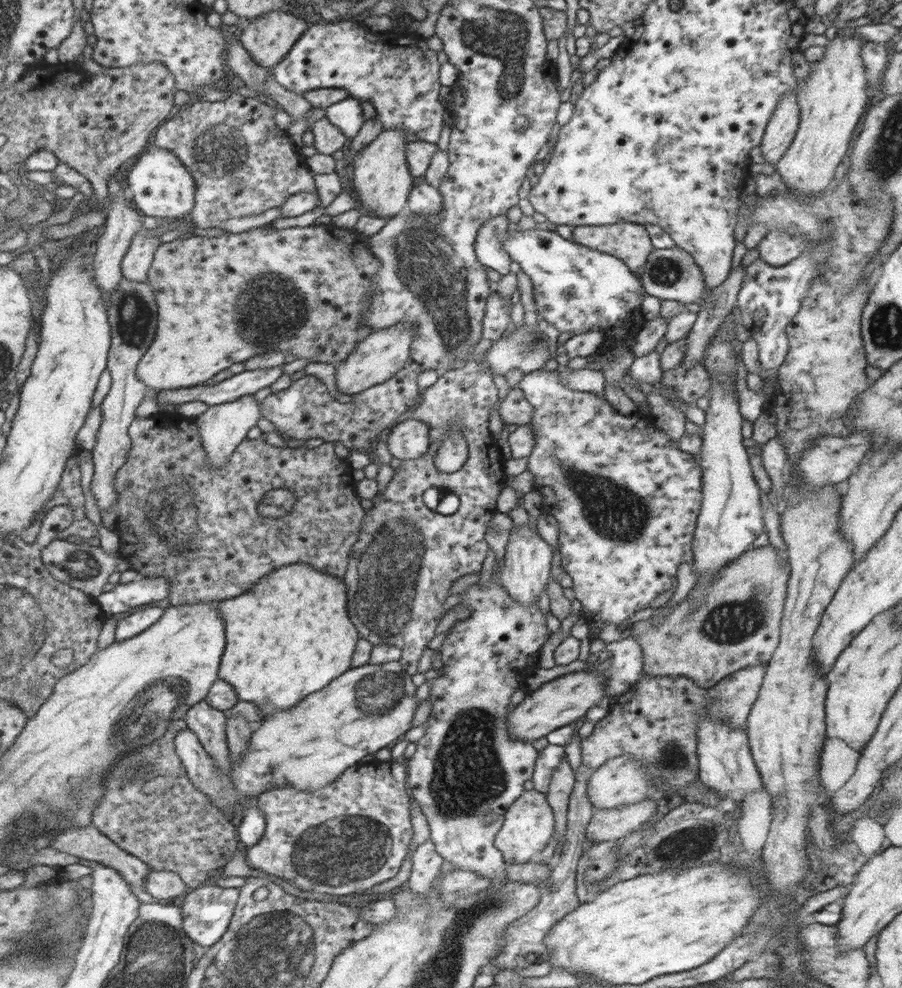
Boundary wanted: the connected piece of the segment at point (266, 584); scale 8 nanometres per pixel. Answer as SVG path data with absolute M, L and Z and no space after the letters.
M290 564L271 571L251 588L250 591L243 593L241 596L221 601L218 604L218 611L225 619L225 624L227 624L226 632L228 639L220 670L220 678L235 688L240 701L255 702L255 706L259 706L262 712L265 712L263 714L265 718L271 716L271 714L275 714L279 710L293 708L295 704L299 704L303 698L307 698L309 694L314 694L317 690L323 691L323 688L329 687L335 681L335 678L339 678L339 676L342 676L345 672L353 668L354 654L361 637L354 621L351 620L348 605L348 586L341 577L321 572L318 568L310 564Z

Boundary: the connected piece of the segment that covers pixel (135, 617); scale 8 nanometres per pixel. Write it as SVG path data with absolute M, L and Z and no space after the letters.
M147 607L126 617L117 617L115 641L123 642L145 632L148 628L153 627L155 623L158 623L164 613L165 609L163 608Z

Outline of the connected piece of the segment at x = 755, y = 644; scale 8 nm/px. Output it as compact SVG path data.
M772 545L749 548L742 556L724 566L712 576L708 594L700 606L692 604L687 595L672 611L658 620L645 619L631 624L631 633L641 647L642 673L648 676L687 676L701 688L710 689L727 675L733 675L743 668L767 664L778 646L783 603L786 598L786 583L789 582L790 565Z

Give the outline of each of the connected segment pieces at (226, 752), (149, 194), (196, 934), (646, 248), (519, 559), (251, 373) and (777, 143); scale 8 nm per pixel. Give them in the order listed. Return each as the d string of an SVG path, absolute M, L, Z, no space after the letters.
M207 701L199 702L187 712L185 721L190 730L215 759L218 769L225 774L232 772L230 744L227 742L227 712L214 708Z
M155 144L132 166L126 186L133 194L135 209L143 216L185 221L197 204L198 186L189 169L174 152Z
M201 886L191 890L182 903L181 917L187 938L205 948L214 947L230 930L241 891L240 888Z
M632 223L575 226L570 240L622 260L631 272L645 266L653 252L643 226Z
M528 523L512 527L505 545L505 552L497 565L498 580L501 586L523 606L537 603L539 592L545 586L545 580L549 578L549 564L551 562L551 550L549 546L539 538L537 527Z
M283 365L275 368L246 370L213 386L197 385L196 387L173 390L156 389L159 410L164 413L164 406L167 403L181 405L194 400L201 400L210 406L233 402L243 396L253 395L263 388L269 388L281 376L283 376Z
M797 90L786 94L778 103L771 119L766 124L766 134L762 136L759 146L763 163L776 165L782 158L790 143L793 142L794 132L798 130L799 107Z

